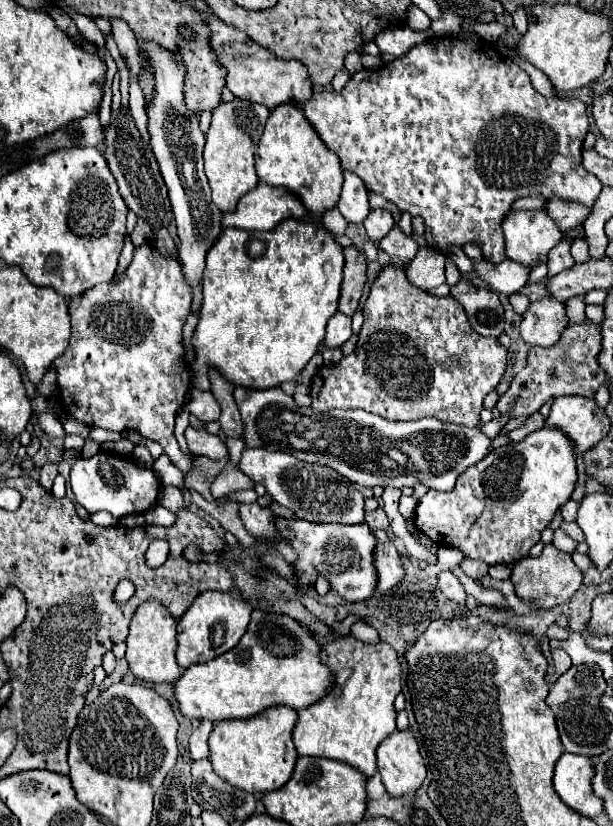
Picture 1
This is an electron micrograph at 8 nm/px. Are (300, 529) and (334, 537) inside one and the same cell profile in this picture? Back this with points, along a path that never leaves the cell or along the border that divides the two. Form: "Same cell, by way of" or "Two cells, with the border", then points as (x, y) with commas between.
Same cell, by way of (321, 537)

